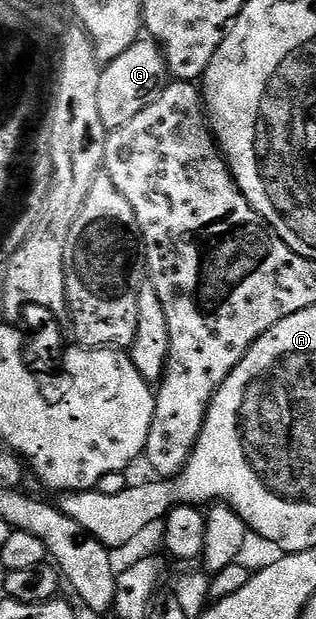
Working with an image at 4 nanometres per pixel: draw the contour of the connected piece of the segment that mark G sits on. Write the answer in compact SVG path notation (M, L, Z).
M151 38L135 40L118 58L107 61L101 67L98 82L98 114L108 129L117 128L130 122L162 94L165 84L169 83L170 73L164 57L164 49Z

